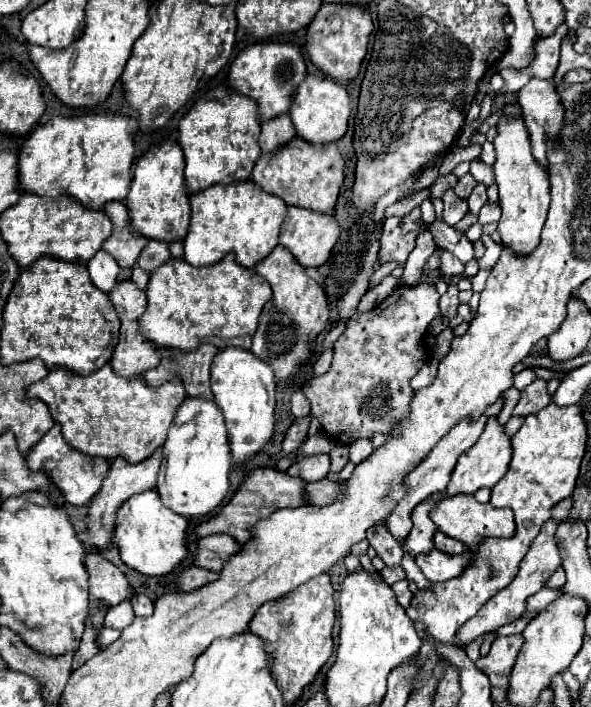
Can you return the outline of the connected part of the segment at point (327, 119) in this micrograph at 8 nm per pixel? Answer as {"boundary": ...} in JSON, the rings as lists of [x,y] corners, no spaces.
{"boundary":[[[307,73],[295,91],[289,113],[291,113],[291,121],[295,125],[295,131],[301,139],[305,139],[309,143],[317,143],[317,145],[339,141],[347,131],[347,123],[349,123],[349,115],[351,115],[349,95],[337,81],[325,79],[325,77],[315,77],[313,73]]]}

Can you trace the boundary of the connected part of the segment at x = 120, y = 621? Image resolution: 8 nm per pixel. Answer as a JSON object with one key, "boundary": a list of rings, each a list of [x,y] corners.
{"boundary":[[[125,600],[115,607],[110,607],[106,613],[104,625],[119,631],[129,626],[135,618],[130,600]]]}

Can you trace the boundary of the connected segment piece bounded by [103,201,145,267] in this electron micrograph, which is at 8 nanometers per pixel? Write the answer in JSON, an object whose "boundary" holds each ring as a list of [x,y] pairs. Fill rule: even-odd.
{"boundary":[[[107,201],[103,209],[113,221],[113,233],[103,243],[103,249],[115,257],[119,267],[133,267],[137,261],[137,251],[145,247],[145,237],[131,227],[129,211],[121,201]]]}

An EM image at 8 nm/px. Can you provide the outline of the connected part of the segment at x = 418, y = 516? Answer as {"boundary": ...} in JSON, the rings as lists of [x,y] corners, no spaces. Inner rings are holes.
{"boundary":[[[433,495],[433,499],[427,499],[413,509],[413,515],[411,515],[413,529],[411,529],[411,533],[407,535],[407,541],[405,541],[405,551],[409,551],[413,557],[419,555],[421,551],[433,549],[433,533],[435,533],[437,527],[429,519],[429,511],[437,503],[437,499],[441,499],[441,497]]]}

